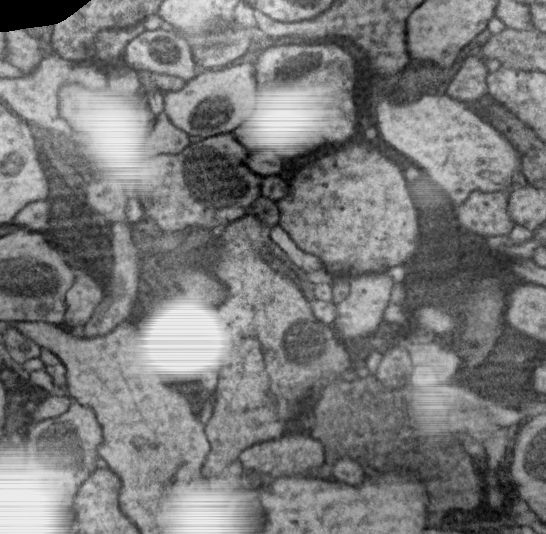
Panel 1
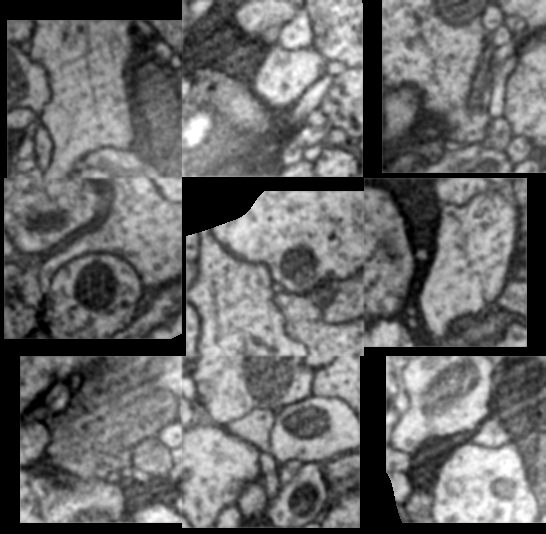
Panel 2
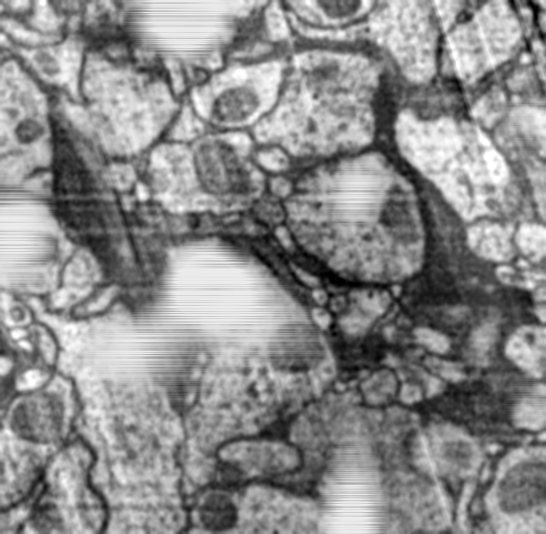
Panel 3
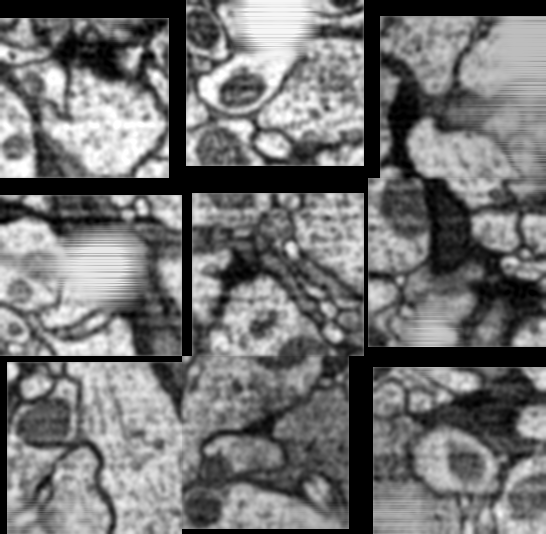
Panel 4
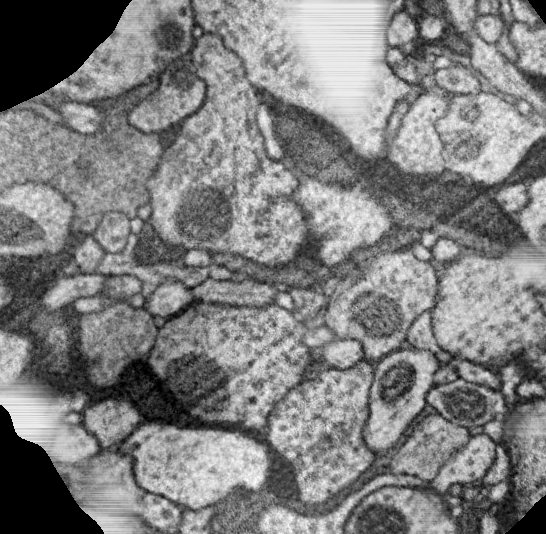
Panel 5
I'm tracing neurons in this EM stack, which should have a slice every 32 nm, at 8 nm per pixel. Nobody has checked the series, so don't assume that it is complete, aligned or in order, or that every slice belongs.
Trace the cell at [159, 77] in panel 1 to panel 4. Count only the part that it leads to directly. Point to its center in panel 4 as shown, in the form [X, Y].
[199, 66]

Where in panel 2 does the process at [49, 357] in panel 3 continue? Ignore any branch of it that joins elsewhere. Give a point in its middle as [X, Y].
[43, 147]

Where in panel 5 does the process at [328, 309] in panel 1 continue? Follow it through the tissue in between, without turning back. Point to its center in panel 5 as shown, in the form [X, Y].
[195, 257]

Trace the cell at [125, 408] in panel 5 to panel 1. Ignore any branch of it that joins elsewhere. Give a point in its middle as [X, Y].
[484, 213]

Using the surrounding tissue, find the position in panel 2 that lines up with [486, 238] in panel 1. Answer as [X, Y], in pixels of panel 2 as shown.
[282, 167]

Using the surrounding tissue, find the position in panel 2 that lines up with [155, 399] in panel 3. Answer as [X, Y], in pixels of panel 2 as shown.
[115, 45]

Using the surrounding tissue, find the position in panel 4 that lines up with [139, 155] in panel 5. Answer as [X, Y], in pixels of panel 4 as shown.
[297, 431]

